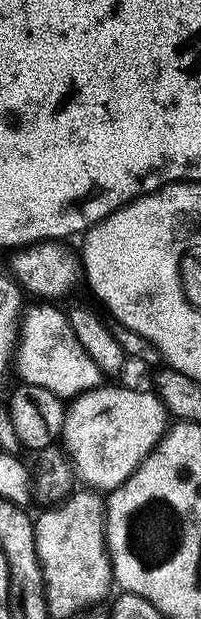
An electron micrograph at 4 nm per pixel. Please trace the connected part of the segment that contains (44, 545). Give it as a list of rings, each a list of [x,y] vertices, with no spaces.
[[[79,490],[71,491],[70,495],[66,497],[65,500],[61,501],[57,506],[47,507],[45,510],[42,510],[42,513],[39,516],[36,516],[34,520],[34,541],[36,542],[36,554],[40,558],[40,566],[70,566],[70,560],[90,560],[92,556],[96,558],[96,542],[104,535],[104,500],[100,495],[97,496],[97,491],[86,490],[90,492],[78,492]]]

